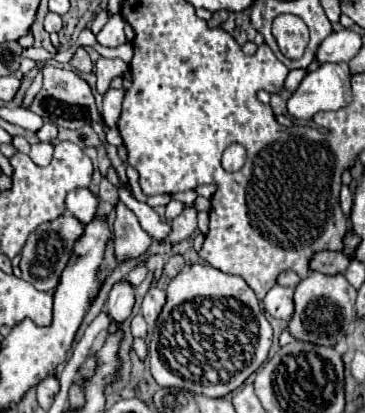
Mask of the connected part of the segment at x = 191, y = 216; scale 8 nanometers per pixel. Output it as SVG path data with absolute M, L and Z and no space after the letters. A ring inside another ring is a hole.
M193 190L191 192L181 192L181 194L173 194L173 198L183 202L185 210L171 222L173 232L165 238L165 242L169 242L169 244L177 244L181 240L187 240L197 230L197 208L195 208L197 192L193 192Z

